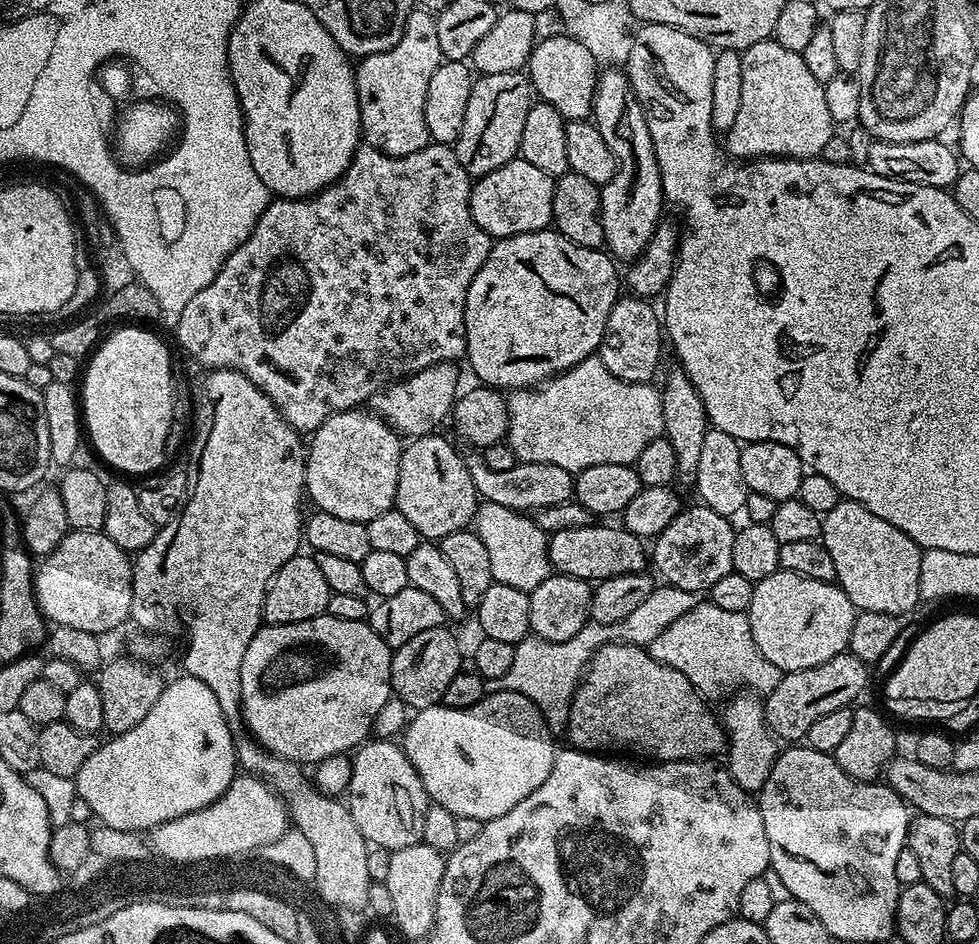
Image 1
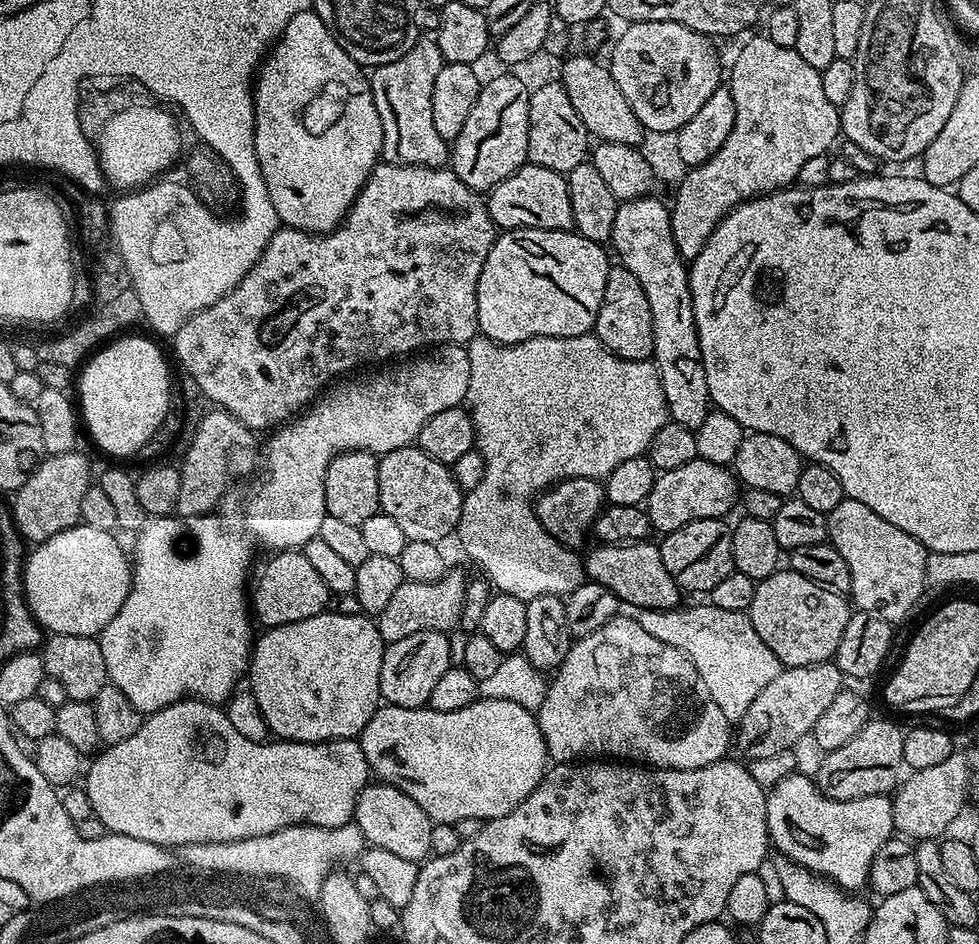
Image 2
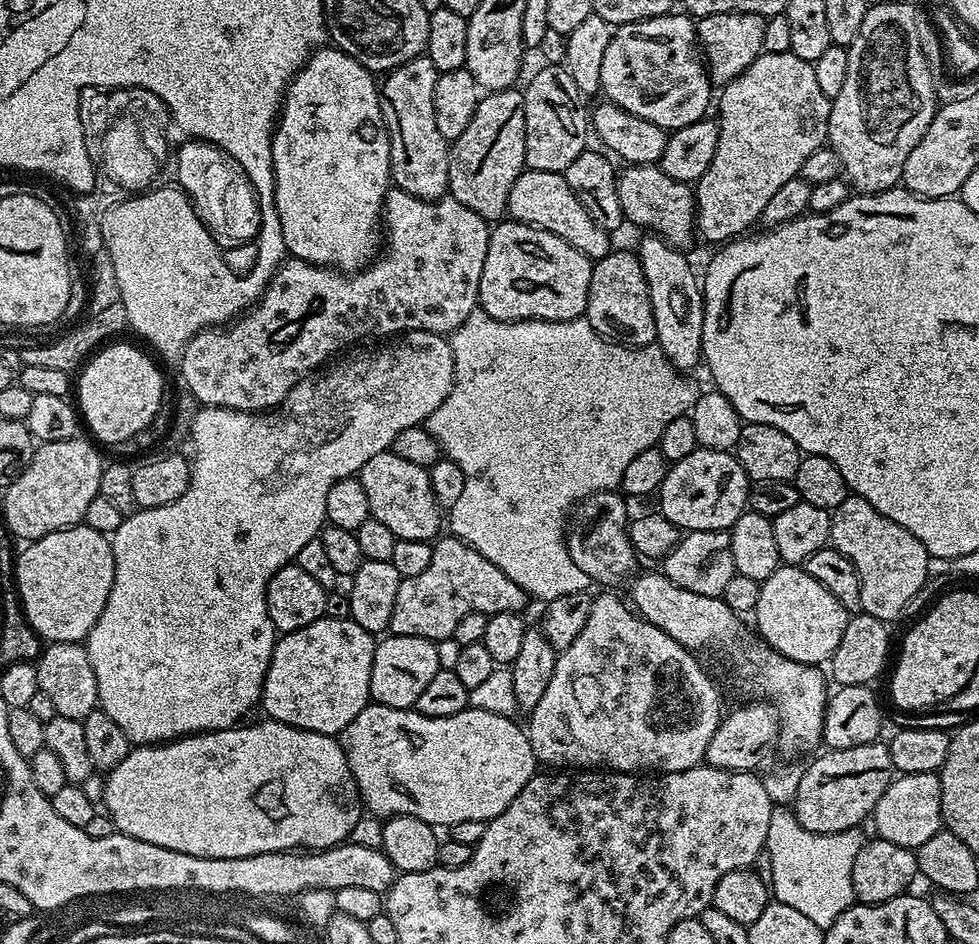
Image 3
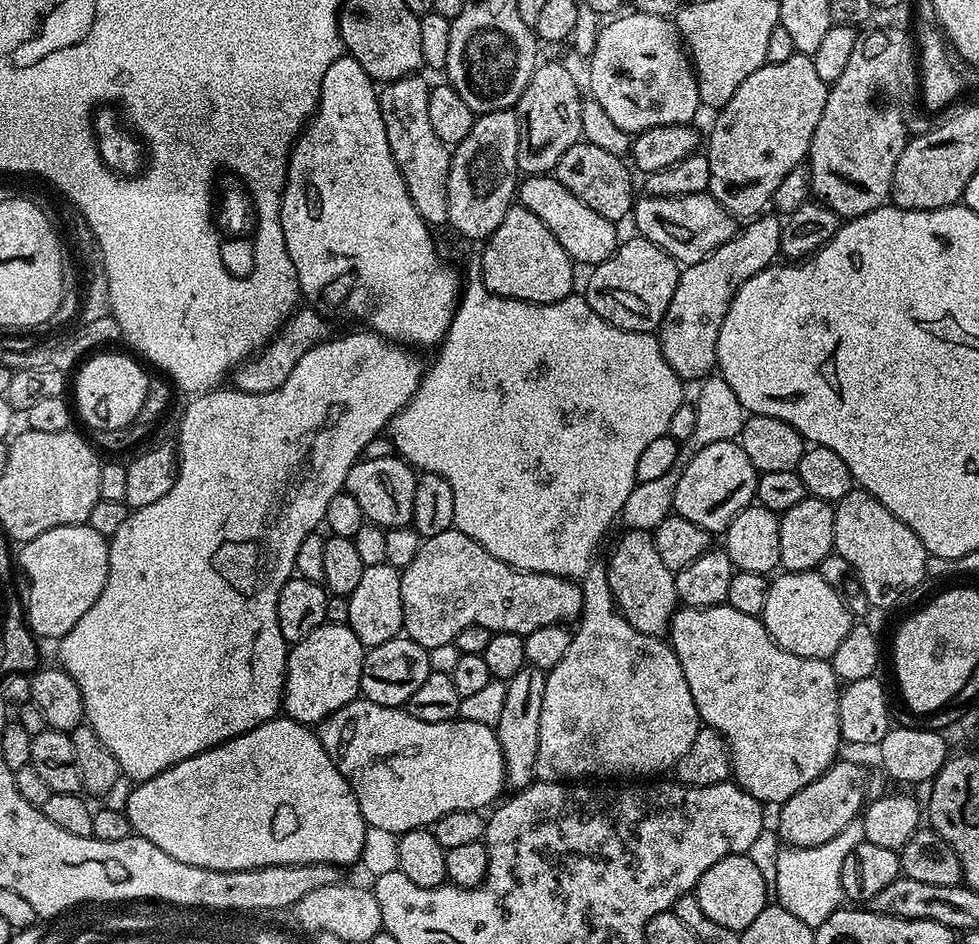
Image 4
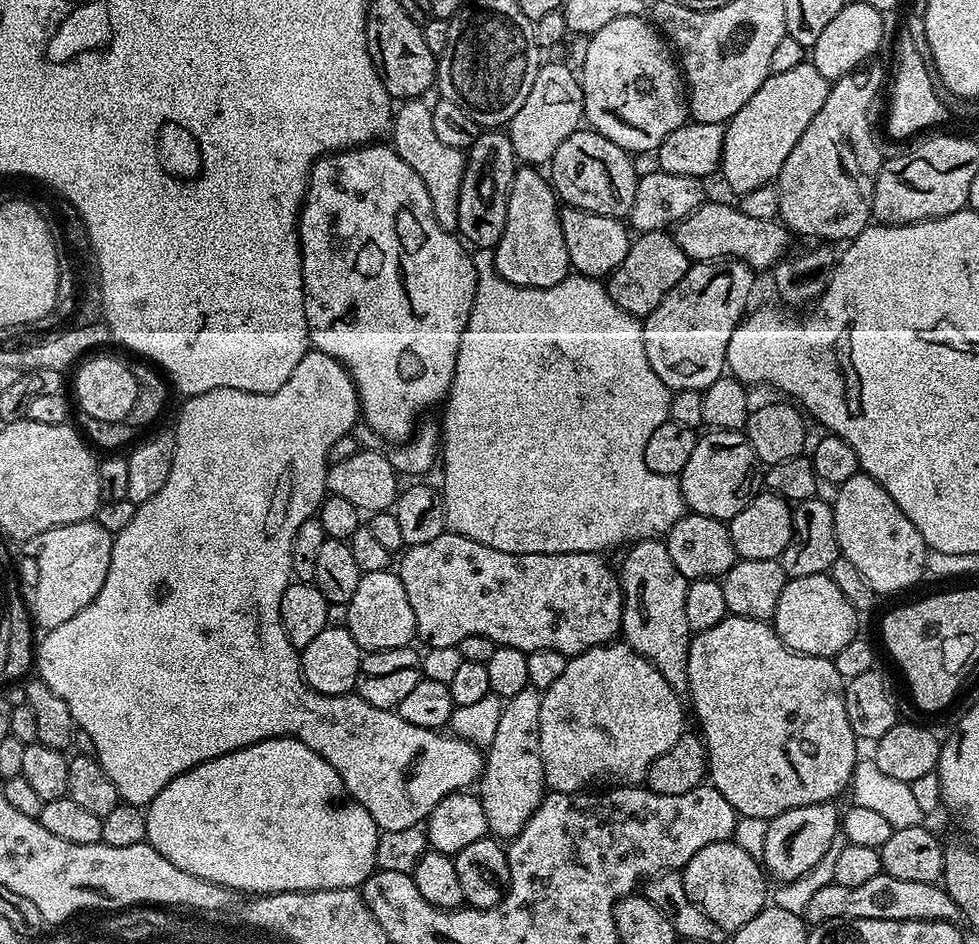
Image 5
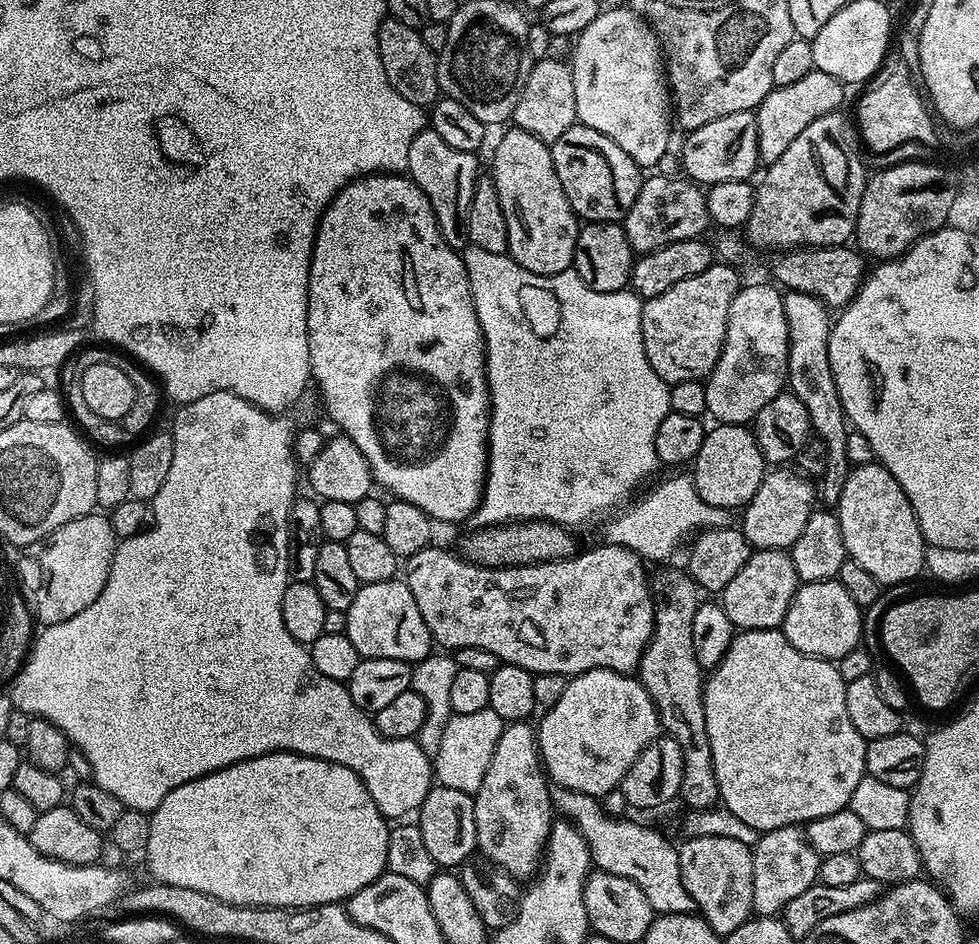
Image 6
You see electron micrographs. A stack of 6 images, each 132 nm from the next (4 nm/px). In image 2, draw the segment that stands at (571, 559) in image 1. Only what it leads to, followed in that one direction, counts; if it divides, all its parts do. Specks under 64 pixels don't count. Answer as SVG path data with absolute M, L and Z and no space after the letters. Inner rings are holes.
M655 543L600 544L588 557L583 557L582 565L591 583L606 586L625 605L633 604L633 609L674 609L681 603L682 590L670 578L670 570L666 570L666 562L662 562Z

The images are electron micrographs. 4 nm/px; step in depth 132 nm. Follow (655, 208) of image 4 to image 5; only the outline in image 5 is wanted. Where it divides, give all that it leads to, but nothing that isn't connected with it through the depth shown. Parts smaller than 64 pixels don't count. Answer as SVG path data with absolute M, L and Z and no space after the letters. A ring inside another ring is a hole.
M705 202L701 204L698 210L693 212L675 225L674 235L678 246L682 246L682 250L687 254L689 261L692 262L720 262L725 258L740 260L743 264L748 265L753 270L771 270L789 255L790 249L793 247L793 233L784 227L779 219L767 220L766 218L750 218L750 214L740 211L739 207L728 204L711 204Z

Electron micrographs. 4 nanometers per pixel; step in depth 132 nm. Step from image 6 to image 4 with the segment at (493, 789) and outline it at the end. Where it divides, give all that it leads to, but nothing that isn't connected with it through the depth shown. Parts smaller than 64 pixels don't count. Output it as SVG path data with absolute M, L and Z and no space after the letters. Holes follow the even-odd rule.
M525 666L506 681L506 702L502 718L494 725L504 755L504 775L509 789L519 790L536 780L538 726L542 718L542 694L546 694L546 674L541 668Z

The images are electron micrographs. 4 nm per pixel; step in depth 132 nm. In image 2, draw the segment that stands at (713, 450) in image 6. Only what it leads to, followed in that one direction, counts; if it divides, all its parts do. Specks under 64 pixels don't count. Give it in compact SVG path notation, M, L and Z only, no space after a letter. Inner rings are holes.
M697 458L686 462L686 466L678 466L678 470L666 470L657 475L646 501L646 511L653 529L667 534L686 526L686 522L727 517L735 500L737 503L738 481L735 475L723 464Z

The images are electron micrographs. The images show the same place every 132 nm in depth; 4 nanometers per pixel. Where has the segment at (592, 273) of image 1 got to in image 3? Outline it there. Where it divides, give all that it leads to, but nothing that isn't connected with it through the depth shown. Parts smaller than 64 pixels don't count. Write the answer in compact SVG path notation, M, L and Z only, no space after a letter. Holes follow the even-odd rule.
M505 219L491 229L488 237L479 307L490 314L490 318L499 320L579 320L588 310L592 266L593 261L588 260L586 254L574 250L570 242L562 242L562 238L541 228L522 224L519 220Z

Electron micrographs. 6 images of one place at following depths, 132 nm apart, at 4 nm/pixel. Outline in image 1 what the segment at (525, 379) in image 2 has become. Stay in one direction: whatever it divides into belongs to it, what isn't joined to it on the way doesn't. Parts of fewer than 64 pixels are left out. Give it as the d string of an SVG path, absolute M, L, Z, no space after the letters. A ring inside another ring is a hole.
M596 354L541 384L509 391L506 399L506 443L521 464L553 464L573 474L586 466L635 465L642 449L664 434L660 388L614 378ZM484 502L476 509L474 530L478 538L482 538L486 554L490 554L490 570L495 583L529 593L553 575L554 569L548 560L548 536L527 515Z

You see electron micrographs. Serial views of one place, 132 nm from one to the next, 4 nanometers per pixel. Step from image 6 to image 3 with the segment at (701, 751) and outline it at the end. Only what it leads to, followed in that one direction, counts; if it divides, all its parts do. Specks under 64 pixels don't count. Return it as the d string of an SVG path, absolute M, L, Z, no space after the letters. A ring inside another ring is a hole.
M616 490L590 494L576 505L566 528L568 549L570 558L574 558L574 566L586 570L589 581L596 583L597 580L604 584L600 586L620 584L637 571L638 557L634 546L628 541L630 511L624 503L625 497Z

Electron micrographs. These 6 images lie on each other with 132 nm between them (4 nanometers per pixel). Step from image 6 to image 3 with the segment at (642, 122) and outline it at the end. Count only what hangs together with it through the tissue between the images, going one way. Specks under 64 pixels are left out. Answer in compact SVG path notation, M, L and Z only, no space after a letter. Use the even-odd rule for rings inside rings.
M669 14L666 16L655 16L649 20L643 20L642 22L634 22L633 24L621 24L612 33L612 37L609 40L609 45L606 47L606 54L602 61L601 70L601 89L603 95L611 103L616 104L622 110L626 110L630 114L634 114L638 118L646 118L646 122L654 122L658 126L662 126L666 130L675 130L681 128L682 126L690 126L690 122L695 120L705 119L706 113L704 112L708 108L708 103L713 103L714 92L712 96L712 91L714 91L714 85L711 80L708 79L708 70L705 61L702 59L701 49L698 47L698 41L696 38L696 25L694 23L693 17L687 14Z

